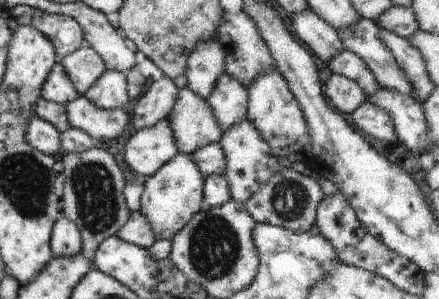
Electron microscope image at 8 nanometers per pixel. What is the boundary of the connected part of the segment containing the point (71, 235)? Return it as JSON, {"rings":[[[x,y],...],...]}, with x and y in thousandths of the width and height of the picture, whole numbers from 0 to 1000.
{"rings":[[[153,726],[121,746],[109,819],[121,860],[164,860],[187,843],[180,773]]]}

